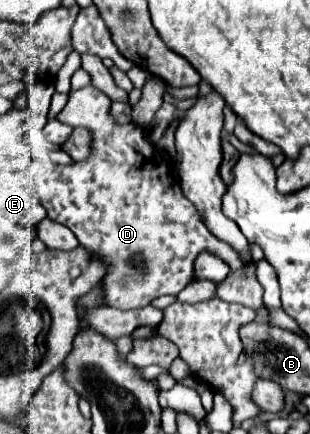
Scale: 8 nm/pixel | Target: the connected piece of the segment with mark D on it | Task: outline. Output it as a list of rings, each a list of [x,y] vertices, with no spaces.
[[[94,86],[70,90],[68,102],[56,118],[60,122],[70,124],[72,128],[84,126],[90,130],[90,156],[84,162],[76,162],[74,166],[54,166],[36,182],[42,206],[48,210],[48,218],[68,226],[78,238],[80,246],[84,246],[92,256],[104,262],[106,274],[100,282],[100,288],[106,306],[118,310],[132,310],[148,306],[158,296],[178,294],[196,278],[194,260],[202,252],[222,258],[230,266],[230,272],[240,270],[242,264],[240,260],[236,260],[236,252],[232,252],[228,244],[216,240],[208,232],[208,228],[204,228],[196,206],[184,196],[176,176],[172,174],[172,168],[168,168],[168,156],[152,144],[142,126],[132,122],[116,124],[110,106],[112,100]]]

